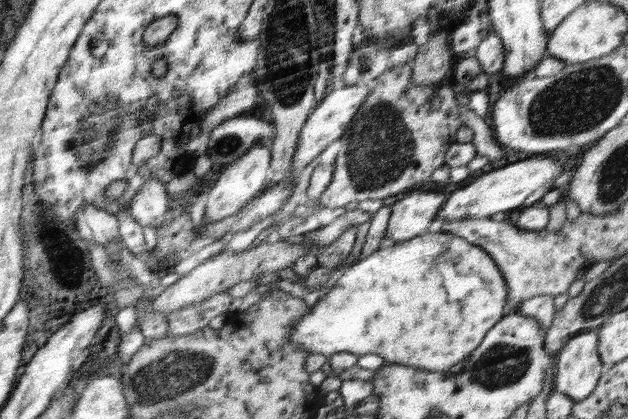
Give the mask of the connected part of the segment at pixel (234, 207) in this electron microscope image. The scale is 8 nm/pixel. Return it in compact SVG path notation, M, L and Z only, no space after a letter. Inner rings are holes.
M257 142L248 153L242 156L242 159L224 167L221 170L220 177L208 194L203 222L205 224L220 222L233 214L237 214L250 200L253 200L264 188L264 180L266 180L268 164L271 164L271 160L271 150L266 145L260 145L260 142Z

